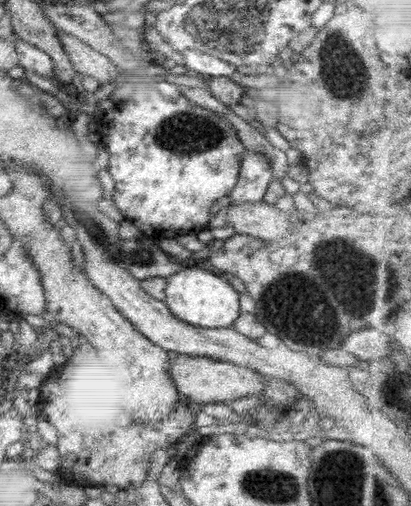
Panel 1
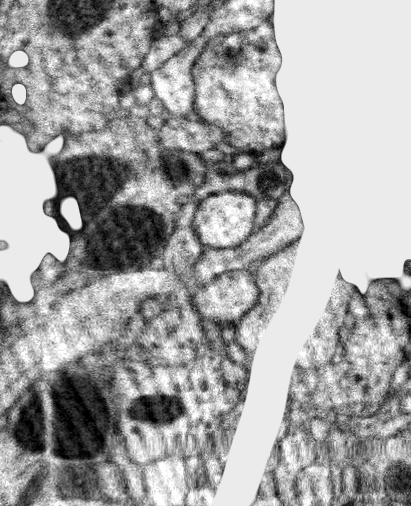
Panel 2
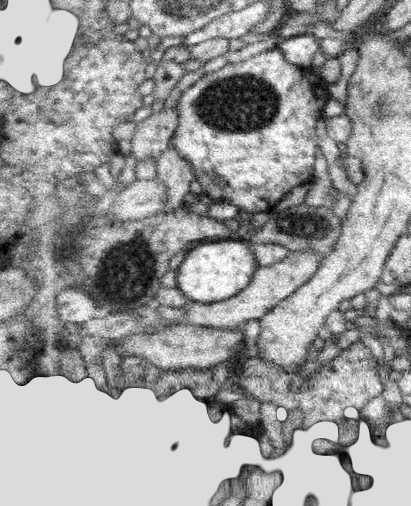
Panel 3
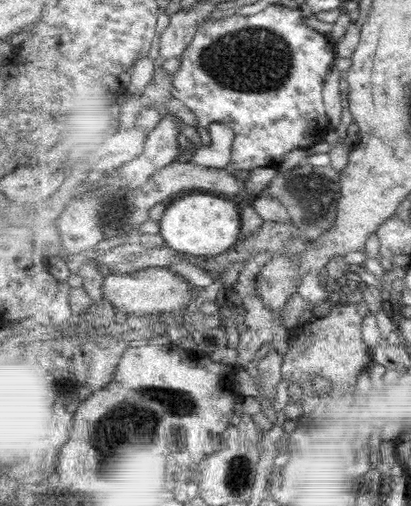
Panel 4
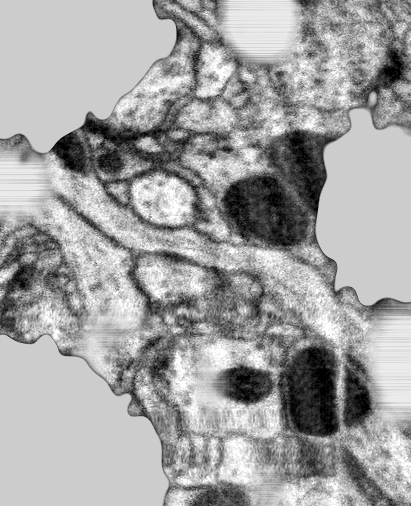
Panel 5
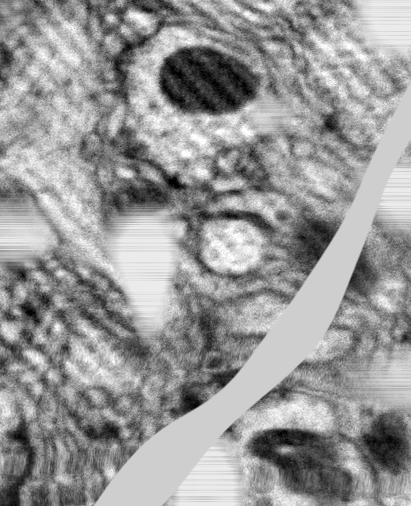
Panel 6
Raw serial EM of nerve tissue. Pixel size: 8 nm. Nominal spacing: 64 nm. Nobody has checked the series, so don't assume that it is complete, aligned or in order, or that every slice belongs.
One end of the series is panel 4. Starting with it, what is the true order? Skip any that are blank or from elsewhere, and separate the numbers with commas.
4, 6, 3, 1, 5, 2

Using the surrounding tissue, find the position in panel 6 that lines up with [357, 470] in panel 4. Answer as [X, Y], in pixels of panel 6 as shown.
[62, 482]

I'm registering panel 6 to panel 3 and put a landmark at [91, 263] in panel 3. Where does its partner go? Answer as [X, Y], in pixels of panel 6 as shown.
[376, 253]

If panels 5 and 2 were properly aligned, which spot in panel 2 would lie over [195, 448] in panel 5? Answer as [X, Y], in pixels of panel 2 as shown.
[203, 471]

